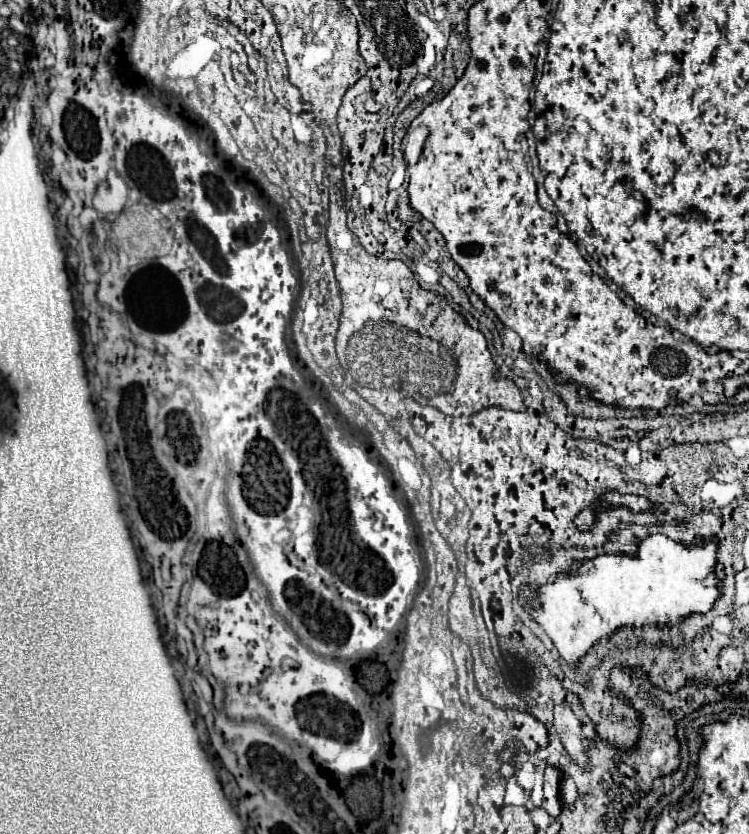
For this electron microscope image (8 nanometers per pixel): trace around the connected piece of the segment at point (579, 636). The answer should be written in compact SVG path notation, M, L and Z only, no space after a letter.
M652 534L652 536L646 536L642 540L638 540L638 550L634 554L598 554L594 558L588 558L588 560L574 560L572 568L566 572L566 574L558 574L554 582L550 584L542 584L542 586L536 586L536 584L522 584L520 586L520 604L526 608L526 612L530 614L532 620L536 620L544 632L550 636L550 640L554 642L558 654L562 660L568 662L570 668L578 668L578 662L580 658L586 656L586 652L598 642L598 640L604 640L604 638L610 638L618 628L622 626L628 626L628 628L644 628L644 626L654 626L654 628L666 628L670 624L682 624L690 614L706 614L712 610L714 602L720 598L720 582L716 578L714 586L704 586L704 578L708 576L714 576L714 566L716 566L716 556L718 556L718 540L712 538L708 542L704 542L702 546L684 546L682 542L676 542L672 538L668 538L666 534Z

